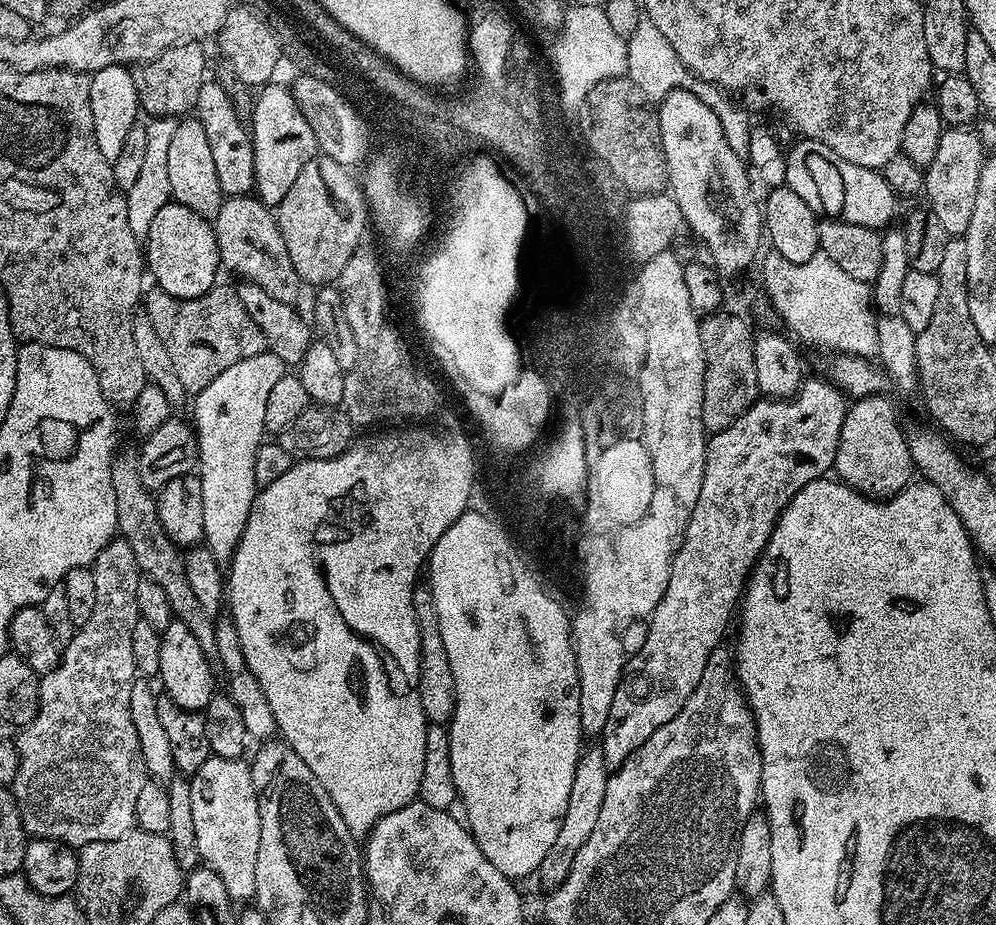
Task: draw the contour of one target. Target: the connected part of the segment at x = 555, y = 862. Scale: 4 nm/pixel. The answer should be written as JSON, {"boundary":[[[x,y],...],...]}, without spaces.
{"boundary":[[[598,746],[585,747],[580,754],[580,760],[574,770],[574,786],[570,786],[570,802],[566,802],[566,816],[562,818],[562,830],[558,830],[558,838],[554,838],[554,846],[542,858],[538,869],[538,877],[545,884],[545,889],[551,890],[570,874],[570,866],[574,866],[574,858],[578,850],[582,850],[582,842],[590,838],[594,825],[598,823],[598,813],[602,811],[602,798],[606,798],[606,782],[610,769],[604,751]]]}

